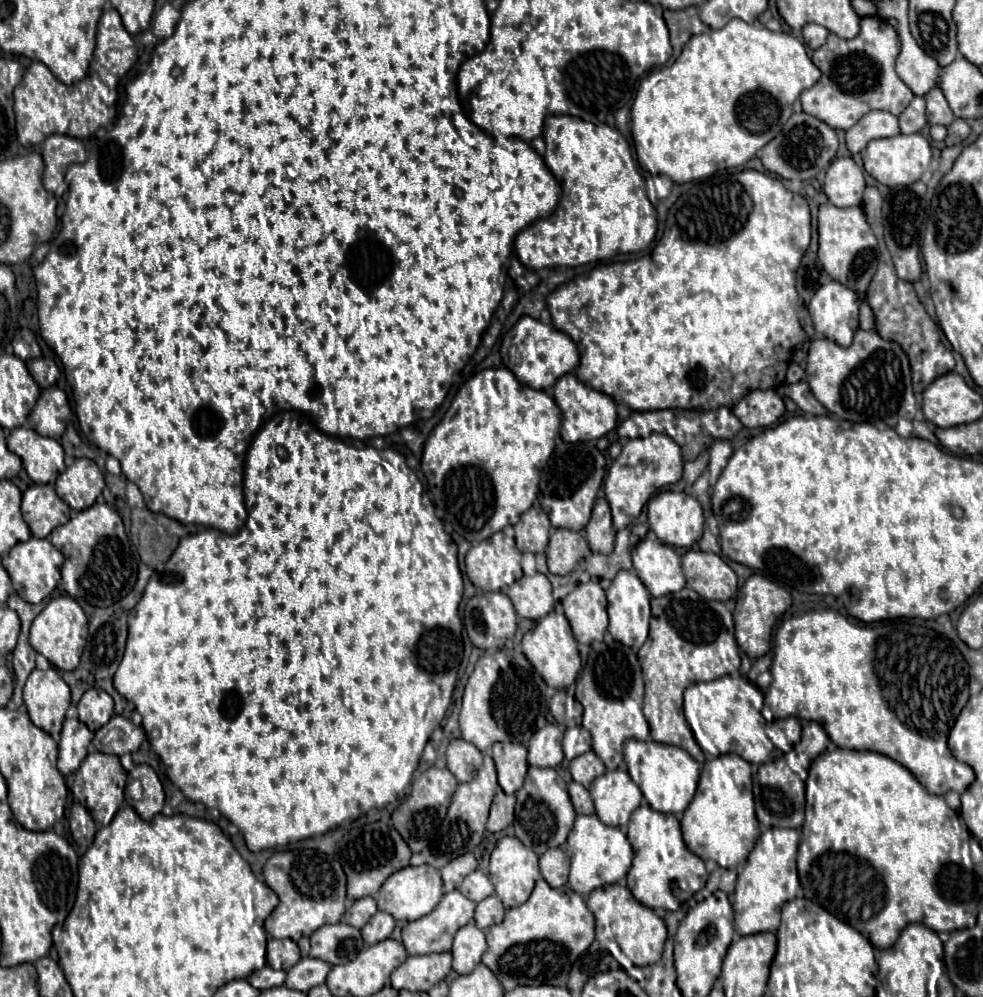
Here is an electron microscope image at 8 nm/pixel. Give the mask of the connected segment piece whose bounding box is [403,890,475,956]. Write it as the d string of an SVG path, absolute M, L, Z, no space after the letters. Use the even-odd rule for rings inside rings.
M459 890L447 892L443 896L443 900L439 902L439 906L431 914L427 914L427 916L423 916L419 920L413 920L403 928L403 944L405 944L407 952L411 956L431 954L431 952L449 952L455 932L461 926L473 922L473 912L475 912L475 902L473 900L465 898Z

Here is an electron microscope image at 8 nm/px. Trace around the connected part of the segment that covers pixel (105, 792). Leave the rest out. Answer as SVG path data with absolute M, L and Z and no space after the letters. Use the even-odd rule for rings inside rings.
M91 752L79 772L83 776L83 794L89 814L99 826L107 826L125 798L127 772L117 756L103 752Z

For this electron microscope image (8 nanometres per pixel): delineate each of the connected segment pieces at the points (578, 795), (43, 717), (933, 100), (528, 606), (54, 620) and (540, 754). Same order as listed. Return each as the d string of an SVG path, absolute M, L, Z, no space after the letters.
M571 782L569 784L569 796L571 796L571 802L573 802L577 814L595 814L593 800L591 800L591 796L583 784Z
M35 668L23 688L23 700L33 724L49 732L53 740L59 740L61 724L71 704L71 694L57 670Z
M939 86L931 88L927 94L925 94L925 100L927 100L927 120L929 124L943 124L943 126L949 126L955 116L941 92Z
M545 574L523 576L515 584L507 588L507 596L511 598L519 616L529 620L539 620L549 610L553 610L553 596L551 596L551 582Z
M57 596L51 598L49 604L41 610L41 614L33 620L29 642L55 668L75 670L79 666L79 658L85 648L85 638L87 638L87 616L83 608L71 596Z
M547 724L529 742L529 764L539 768L555 768L563 762L563 726L561 724Z

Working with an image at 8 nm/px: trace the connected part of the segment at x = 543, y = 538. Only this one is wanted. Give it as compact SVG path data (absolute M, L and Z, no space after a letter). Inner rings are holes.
M535 502L523 516L521 520L515 524L515 540L517 540L517 548L521 552L543 552L547 548L547 540L549 540L549 518L547 514L541 510L541 506Z

